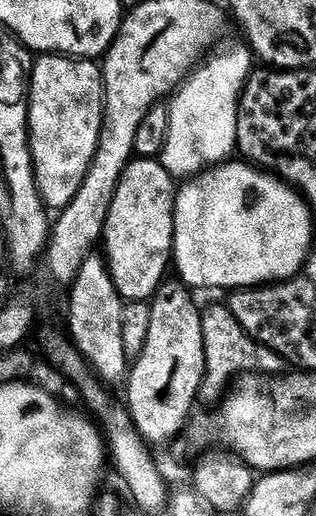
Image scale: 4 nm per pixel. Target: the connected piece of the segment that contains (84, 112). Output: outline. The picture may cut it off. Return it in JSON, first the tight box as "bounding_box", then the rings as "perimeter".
{"bounding_box":[28,62,105,209],"perimeter":[[[80,62],[77,65],[76,76],[69,80],[40,80],[30,88],[28,149],[32,152],[32,168],[36,171],[36,189],[49,209],[65,209],[84,186],[99,148],[100,131],[104,124],[105,87],[101,65],[96,62]]]}

